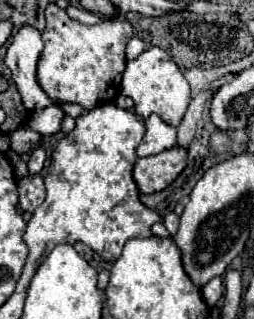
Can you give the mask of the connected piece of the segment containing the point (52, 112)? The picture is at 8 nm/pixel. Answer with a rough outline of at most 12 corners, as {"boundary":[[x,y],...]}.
{"boundary":[[52,105],[34,111],[28,125],[40,135],[60,131],[64,113]]}

